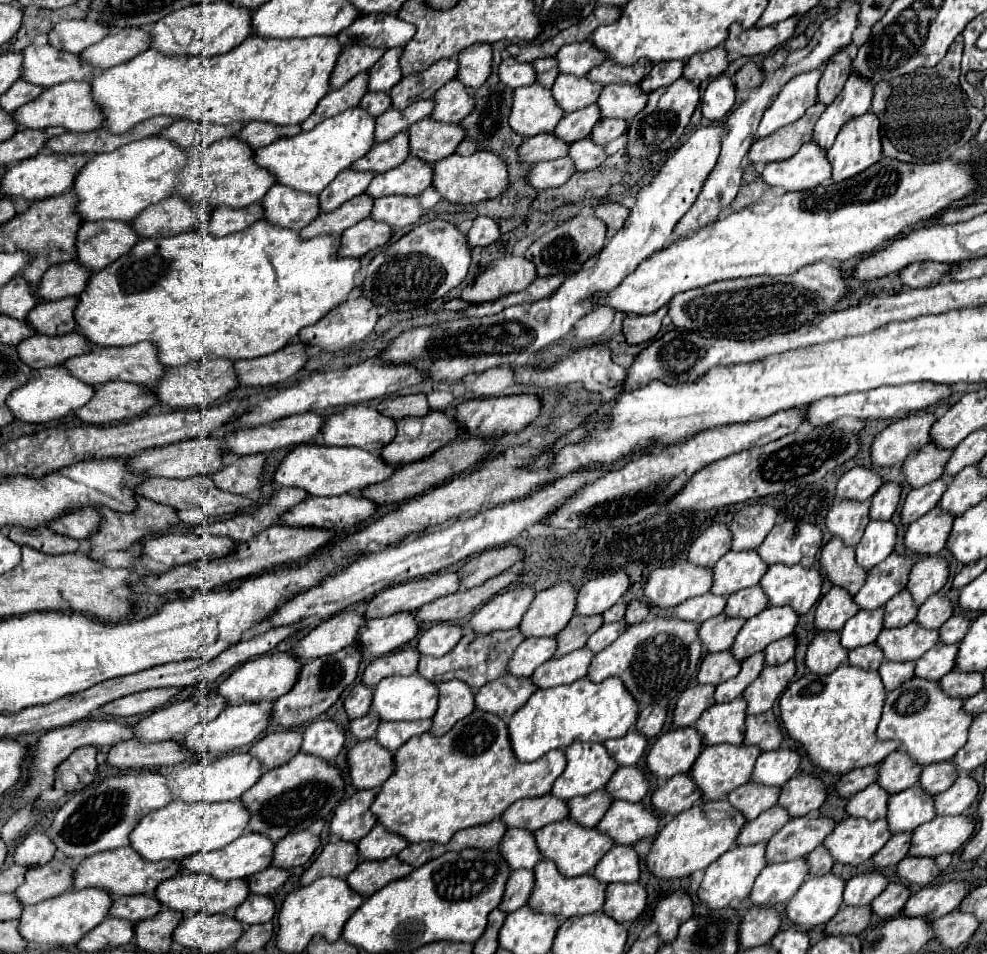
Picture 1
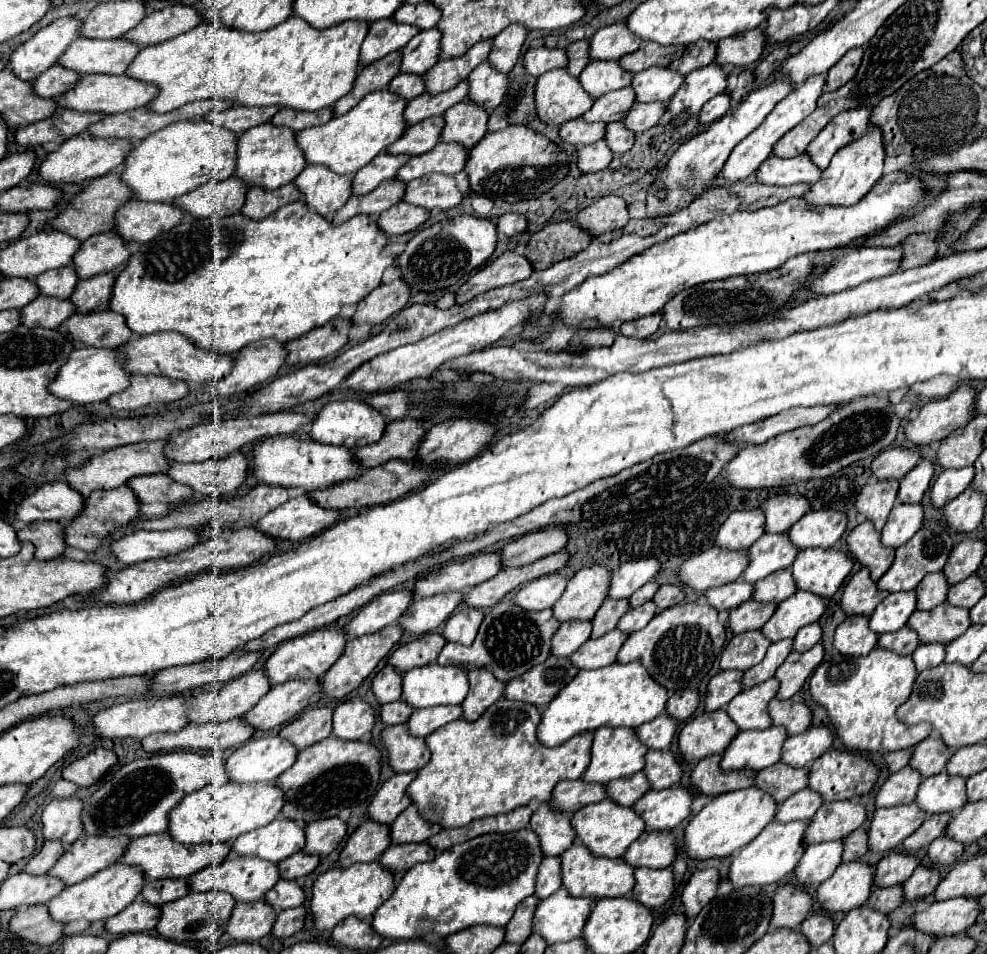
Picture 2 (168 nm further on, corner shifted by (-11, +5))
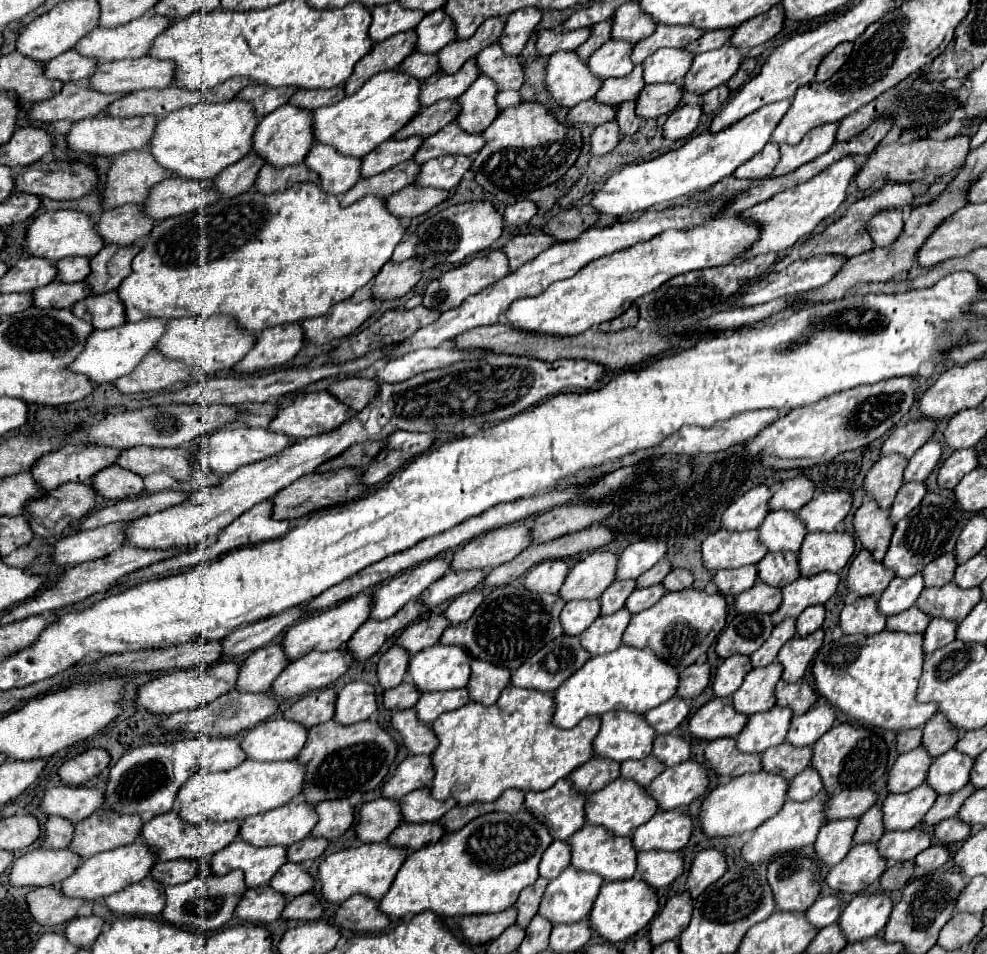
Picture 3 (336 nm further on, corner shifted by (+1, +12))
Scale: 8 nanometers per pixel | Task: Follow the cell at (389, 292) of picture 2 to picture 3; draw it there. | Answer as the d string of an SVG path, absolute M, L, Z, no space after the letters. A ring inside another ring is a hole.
M410 258L398 264L388 262L376 276L372 298L374 300L402 298L418 284L420 278L422 278L422 262L418 258Z

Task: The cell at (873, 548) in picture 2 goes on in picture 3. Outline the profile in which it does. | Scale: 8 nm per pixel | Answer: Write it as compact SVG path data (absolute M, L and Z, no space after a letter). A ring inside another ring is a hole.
M874 500L864 502L854 516L854 530L856 538L864 544L864 548L870 550L874 560L880 562L890 546L890 538L894 532L888 510L882 510Z

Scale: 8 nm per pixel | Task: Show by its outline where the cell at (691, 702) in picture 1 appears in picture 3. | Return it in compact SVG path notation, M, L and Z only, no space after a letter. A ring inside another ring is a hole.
M736 654L726 658L718 668L714 676L714 694L716 696L732 696L744 682L744 676L752 670L750 656Z

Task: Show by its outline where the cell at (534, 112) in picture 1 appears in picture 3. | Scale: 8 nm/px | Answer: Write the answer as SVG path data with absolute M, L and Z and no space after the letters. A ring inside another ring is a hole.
M568 50L550 56L546 64L546 86L558 104L572 108L594 98L602 86L602 78L592 76L588 64L574 50Z

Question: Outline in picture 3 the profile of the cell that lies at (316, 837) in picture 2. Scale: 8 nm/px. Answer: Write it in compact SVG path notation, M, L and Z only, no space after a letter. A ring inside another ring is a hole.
M340 798L340 800L328 800L316 804L316 812L320 814L318 824L312 830L312 836L322 836L326 840L336 840L340 838L354 822L354 808L350 800Z

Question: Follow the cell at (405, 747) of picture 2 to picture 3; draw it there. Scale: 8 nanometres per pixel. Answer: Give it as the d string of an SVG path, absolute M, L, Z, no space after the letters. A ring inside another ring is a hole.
M398 710L392 716L392 726L402 734L406 748L410 754L432 754L438 746L436 734L432 734L432 728L416 718L416 710Z

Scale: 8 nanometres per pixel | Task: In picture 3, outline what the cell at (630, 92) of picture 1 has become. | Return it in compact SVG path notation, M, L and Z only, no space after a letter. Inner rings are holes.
M662 48L644 60L644 80L654 82L682 82L692 66L692 52L684 48Z

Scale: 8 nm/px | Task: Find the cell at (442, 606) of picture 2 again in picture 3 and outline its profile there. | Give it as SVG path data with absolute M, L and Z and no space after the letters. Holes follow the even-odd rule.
M456 570L442 576L438 582L434 582L430 588L422 592L422 600L428 608L442 604L444 600L452 600L462 592L474 590L486 576L486 570Z

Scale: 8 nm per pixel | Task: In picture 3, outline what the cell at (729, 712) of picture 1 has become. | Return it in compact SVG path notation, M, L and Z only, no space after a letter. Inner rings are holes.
M772 662L762 668L754 668L742 682L740 690L732 696L734 708L746 716L766 712L776 704L774 688L780 680L782 666Z

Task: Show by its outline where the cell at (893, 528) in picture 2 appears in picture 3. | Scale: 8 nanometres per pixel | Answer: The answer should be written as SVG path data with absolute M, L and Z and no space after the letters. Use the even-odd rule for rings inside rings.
M906 482L896 494L896 500L890 508L890 520L896 524L900 518L904 518L910 510L914 510L922 502L926 492L928 492L926 482Z

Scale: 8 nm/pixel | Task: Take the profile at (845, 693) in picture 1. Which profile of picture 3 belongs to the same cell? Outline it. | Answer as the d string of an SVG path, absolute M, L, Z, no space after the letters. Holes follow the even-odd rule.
M840 626L826 628L826 638L822 648L818 650L812 666L812 674L816 678L816 686L820 696L824 696L832 706L840 708L844 714L848 714L854 722L860 722L864 726L878 726L888 730L908 730L908 728L920 728L924 726L932 714L936 714L936 702L916 702L916 688L922 674L924 664L924 650L922 634L906 634L906 632L890 632L884 630L880 634L842 634Z

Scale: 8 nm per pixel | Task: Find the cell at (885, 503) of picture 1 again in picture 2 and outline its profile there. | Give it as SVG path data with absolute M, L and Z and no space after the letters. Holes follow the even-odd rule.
M926 459L918 461L918 465L906 473L904 479L900 479L898 489L898 503L920 503L924 491L930 485L934 473L934 465Z

